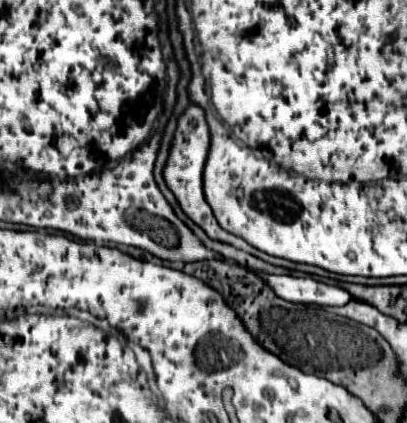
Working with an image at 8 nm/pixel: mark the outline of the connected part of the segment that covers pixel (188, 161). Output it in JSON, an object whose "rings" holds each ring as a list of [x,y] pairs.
{"rings":[[[190,105],[190,107],[182,113],[182,117],[178,119],[178,129],[176,129],[176,135],[174,135],[174,145],[172,145],[170,159],[168,159],[166,169],[164,169],[164,179],[166,179],[168,187],[174,191],[174,195],[176,195],[176,199],[178,199],[182,211],[184,211],[196,225],[200,225],[210,239],[218,239],[218,241],[222,241],[222,243],[230,243],[230,245],[234,245],[234,247],[238,247],[238,249],[242,249],[242,251],[258,257],[258,249],[256,249],[256,247],[248,245],[242,237],[236,237],[236,235],[224,231],[224,229],[218,225],[218,221],[216,221],[216,217],[214,217],[214,213],[212,213],[212,209],[210,209],[210,205],[208,205],[208,201],[206,201],[206,197],[204,197],[202,173],[204,173],[206,159],[208,159],[208,151],[210,151],[210,131],[208,131],[208,123],[206,123],[206,113],[204,113],[204,109],[200,109],[198,105]]]}

